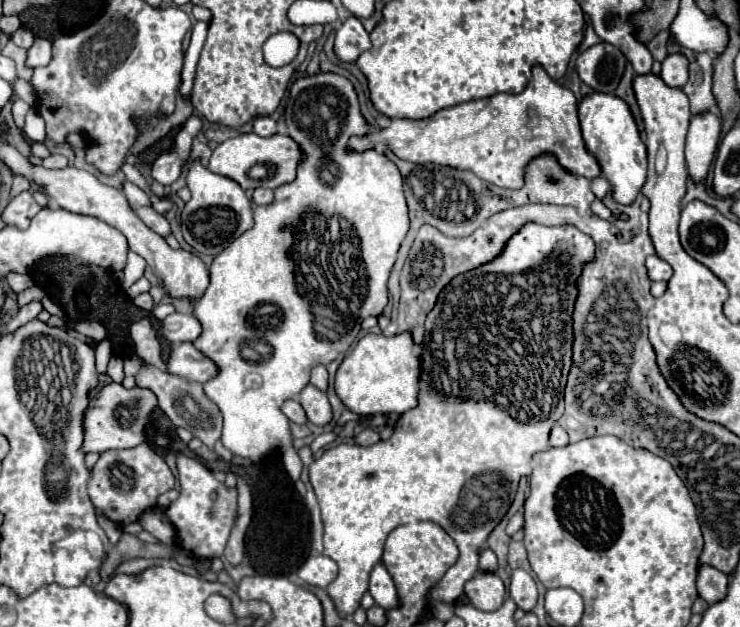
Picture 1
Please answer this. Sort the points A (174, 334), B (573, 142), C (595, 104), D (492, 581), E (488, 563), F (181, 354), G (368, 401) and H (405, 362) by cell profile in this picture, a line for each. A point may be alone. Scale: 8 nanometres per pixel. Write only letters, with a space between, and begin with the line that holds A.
A
B
C
D
E
F
G H

